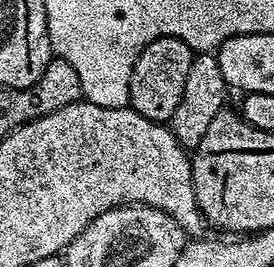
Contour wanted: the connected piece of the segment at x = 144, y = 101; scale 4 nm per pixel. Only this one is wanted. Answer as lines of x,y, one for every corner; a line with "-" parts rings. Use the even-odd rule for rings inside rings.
177,37
154,39
137,57
131,70
129,81
130,107
141,117
149,117
149,121
166,124
173,117
173,109
181,101
181,93
185,93
185,81
189,77
189,65
193,65
195,55
185,41

